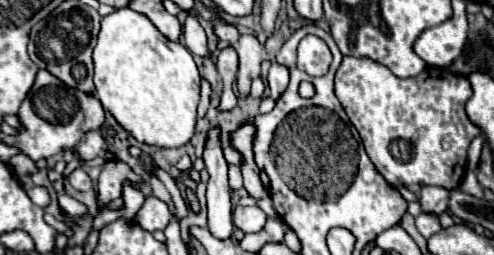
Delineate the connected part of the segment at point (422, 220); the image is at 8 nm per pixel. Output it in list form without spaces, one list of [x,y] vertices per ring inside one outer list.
[[[420,213],[416,217],[416,229],[420,231],[422,237],[430,237],[434,233],[440,231],[440,223],[436,219],[436,215],[428,215],[428,213]]]

